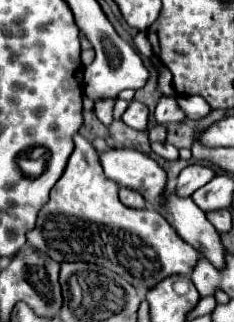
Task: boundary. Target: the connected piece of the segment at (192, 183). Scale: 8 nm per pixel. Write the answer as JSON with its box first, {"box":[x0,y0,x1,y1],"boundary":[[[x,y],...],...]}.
{"box":[175,164,215,196],"boundary":[[[189,164],[187,168],[181,170],[181,174],[177,178],[175,192],[179,196],[191,196],[195,190],[199,190],[201,186],[205,186],[213,176],[215,176],[215,172],[209,166]]]}

